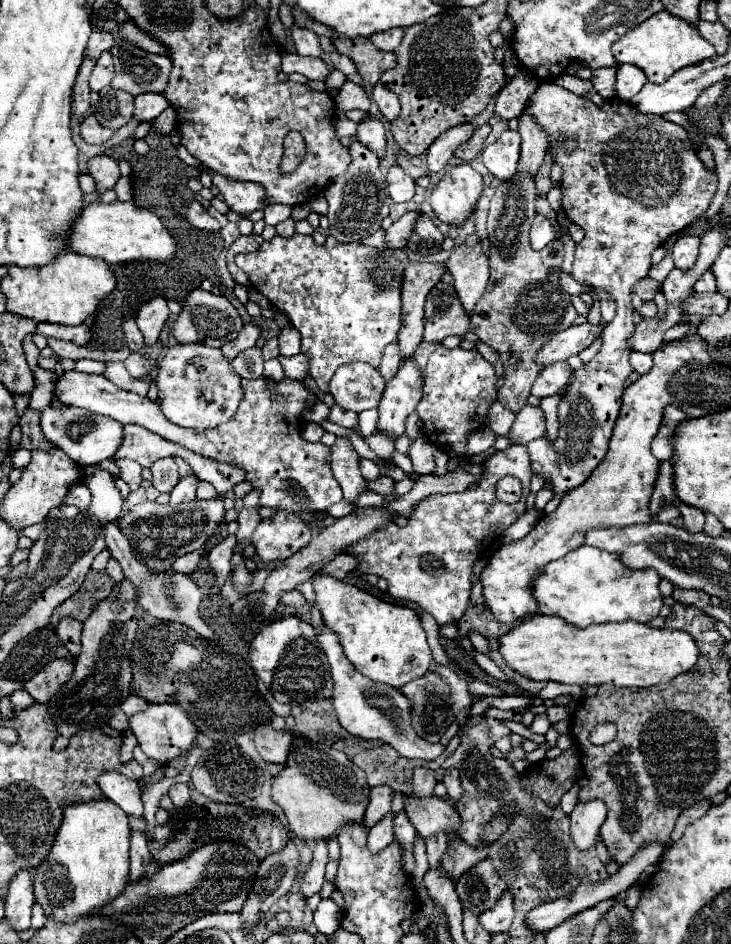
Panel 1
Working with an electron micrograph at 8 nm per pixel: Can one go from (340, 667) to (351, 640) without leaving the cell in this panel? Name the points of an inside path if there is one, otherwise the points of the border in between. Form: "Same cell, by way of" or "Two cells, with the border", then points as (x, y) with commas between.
Two cells, with the border (324, 625), (338, 635), (346, 658), (348, 658), (360, 674), (367, 676), (374, 682), (388, 684), (388, 686), (401, 689)

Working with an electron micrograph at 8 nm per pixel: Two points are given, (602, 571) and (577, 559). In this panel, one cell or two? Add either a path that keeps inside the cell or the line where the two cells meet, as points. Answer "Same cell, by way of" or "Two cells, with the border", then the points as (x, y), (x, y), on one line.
Same cell, by way of (590, 562)

